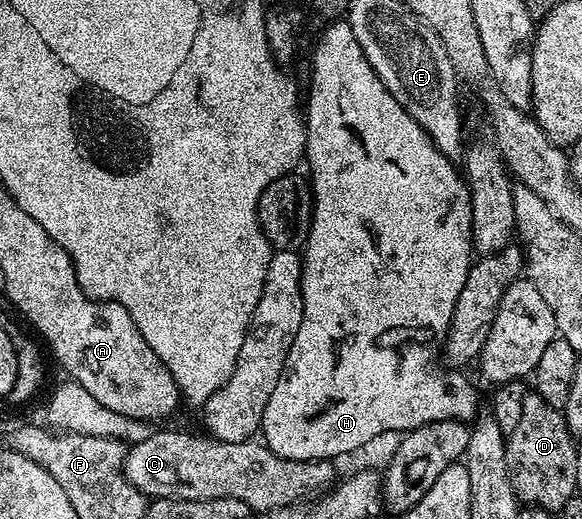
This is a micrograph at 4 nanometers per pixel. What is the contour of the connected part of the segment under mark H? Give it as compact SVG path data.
M341 19L333 21L323 26L324 34L316 41L316 50L312 53L312 86L308 89L308 97L306 93L306 128L308 131L308 144L306 146L306 166L307 172L310 174L310 184L312 186L312 226L310 227L310 235L308 242L302 250L302 279L300 280L300 290L302 291L302 307L304 314L302 315L302 327L298 331L298 335L294 339L294 343L290 343L290 351L286 355L286 363L284 364L284 376L281 377L278 387L274 387L274 395L270 395L270 403L266 403L266 411L262 415L262 423L259 432L262 434L263 444L267 445L270 451L274 451L274 455L278 455L282 459L290 459L291 461L326 461L329 459L337 459L336 457L344 457L347 453L352 453L355 449L360 449L363 445L371 443L375 437L380 437L383 433L396 433L395 435L403 435L409 429L417 429L431 421L462 421L465 423L475 422L478 416L480 401L476 397L468 397L468 381L463 377L463 372L448 371L452 373L443 373L440 369L432 369L436 357L438 361L437 350L441 348L441 337L447 334L452 328L452 316L454 315L454 307L458 303L458 295L462 295L462 287L466 283L466 275L468 274L469 262L464 261L464 253L471 254L472 247L472 200L468 194L468 182L464 180L461 170L454 166L453 158L445 155L442 151L438 151L438 147L430 139L430 135L422 128L415 119L410 116L402 107L402 103L398 103L398 99L394 99L394 95L390 95L390 91L382 83L382 79L378 79L378 75L374 71L374 67L370 67L370 63L366 59L366 55L362 51L362 47L358 47L358 39L354 39L354 31L348 26L347 20Z

